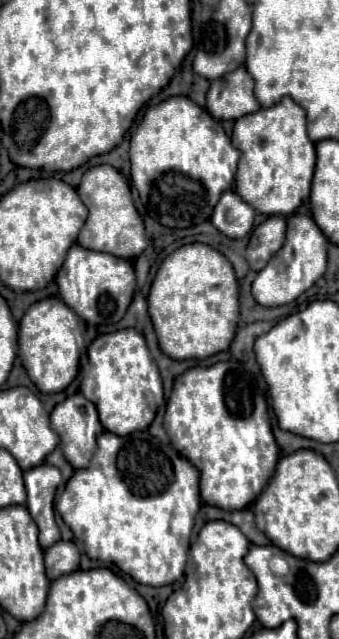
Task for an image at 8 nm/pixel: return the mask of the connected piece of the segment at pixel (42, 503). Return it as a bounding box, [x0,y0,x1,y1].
[24,465,62,549]

